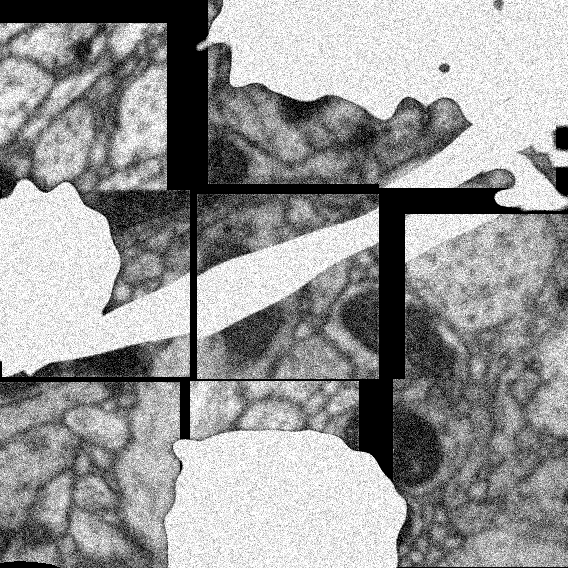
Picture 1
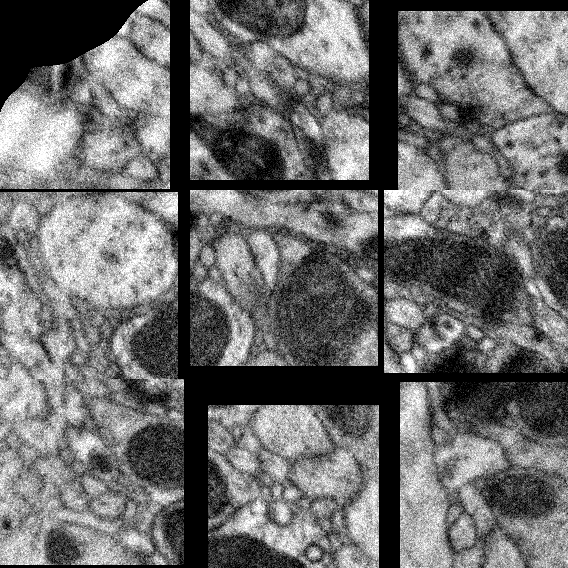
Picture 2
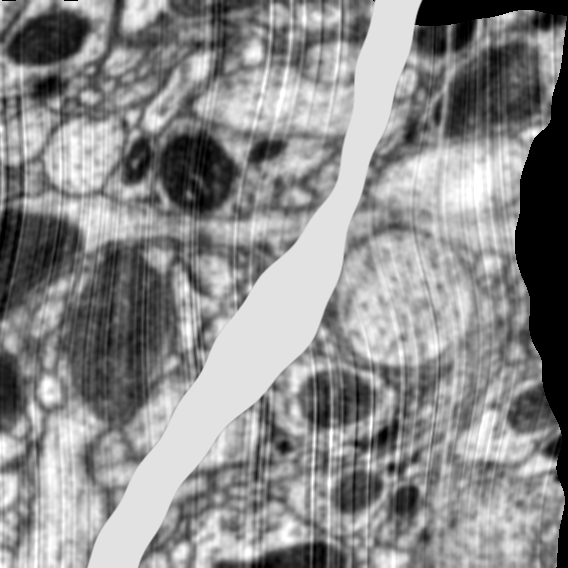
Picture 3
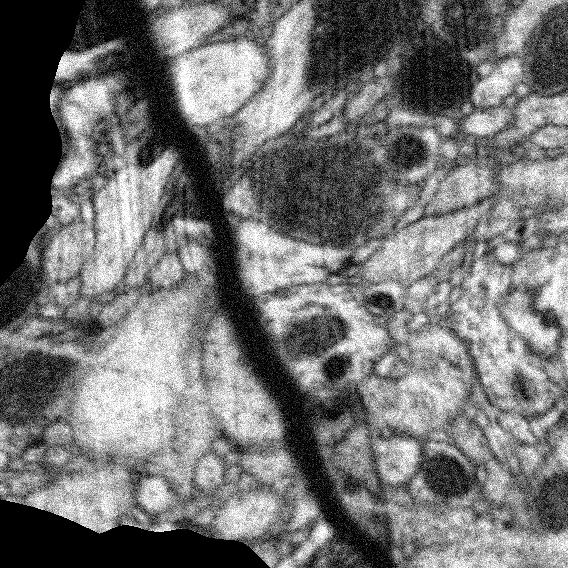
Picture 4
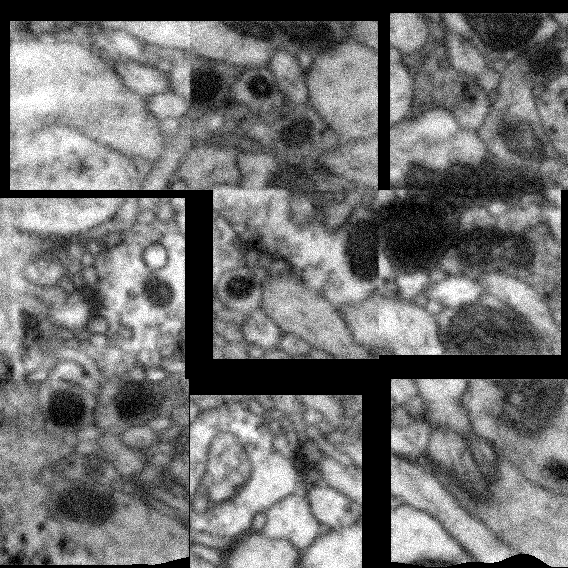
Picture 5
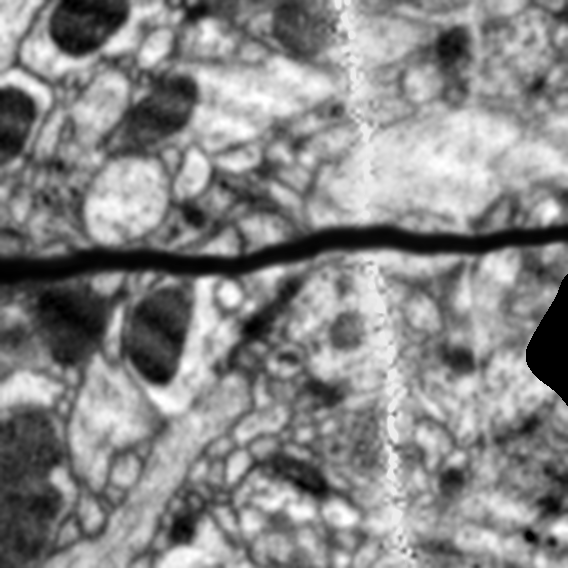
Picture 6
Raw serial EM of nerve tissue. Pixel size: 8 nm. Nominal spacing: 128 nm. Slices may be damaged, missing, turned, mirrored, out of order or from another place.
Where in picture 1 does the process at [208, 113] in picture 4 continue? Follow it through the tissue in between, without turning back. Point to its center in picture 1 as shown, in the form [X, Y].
[145, 119]

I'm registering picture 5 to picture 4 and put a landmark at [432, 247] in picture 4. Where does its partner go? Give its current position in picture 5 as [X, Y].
[294, 313]

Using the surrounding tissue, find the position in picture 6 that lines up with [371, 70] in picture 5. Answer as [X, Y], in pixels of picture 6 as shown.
[115, 167]

